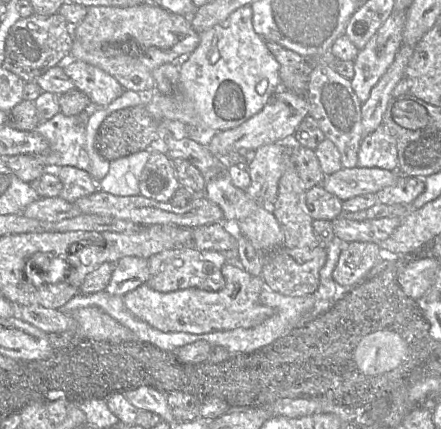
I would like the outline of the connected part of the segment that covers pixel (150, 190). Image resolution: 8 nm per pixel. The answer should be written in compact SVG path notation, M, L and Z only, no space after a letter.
M152 150L139 177L140 195L170 202L180 187L171 158L163 150Z

